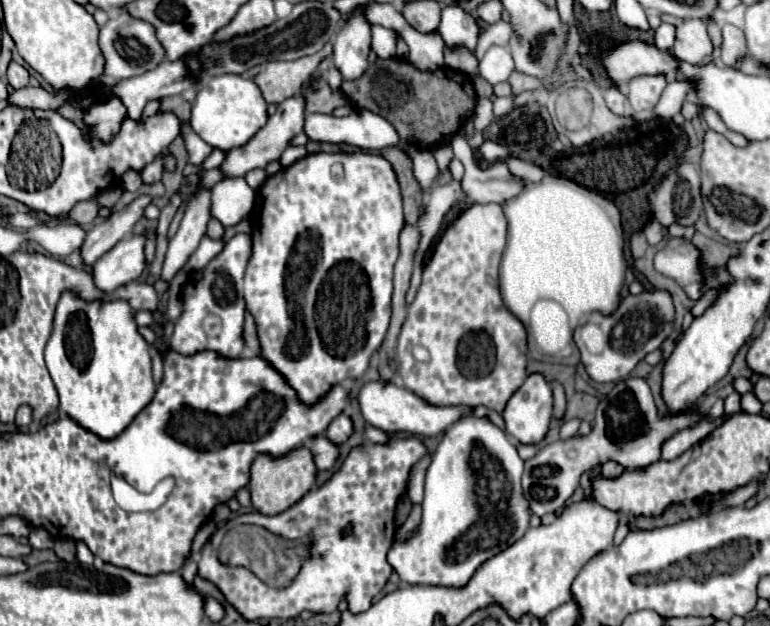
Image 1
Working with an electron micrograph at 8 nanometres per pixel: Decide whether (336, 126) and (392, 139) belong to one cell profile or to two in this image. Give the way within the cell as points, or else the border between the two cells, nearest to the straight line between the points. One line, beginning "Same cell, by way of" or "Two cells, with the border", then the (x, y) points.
Same cell, by way of (374, 139)

